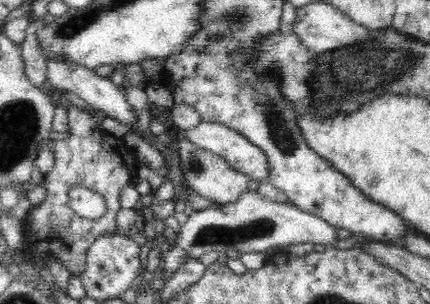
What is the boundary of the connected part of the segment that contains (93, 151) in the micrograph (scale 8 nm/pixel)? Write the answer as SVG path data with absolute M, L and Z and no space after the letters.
M70 108L68 117L68 130L65 139L58 139L54 147L54 168L44 175L43 184L46 188L47 198L39 206L33 207L32 211L27 215L27 223L24 233L24 247L18 255L24 257L33 267L35 260L48 260L49 269L50 260L53 258L61 260L67 267L67 270L77 277L81 277L85 273L85 261L87 249L93 245L93 241L101 235L109 235L109 233L117 233L116 214L120 211L119 194L123 185L131 184L131 181L125 183L117 183L119 187L111 187L113 191L109 193L111 197L104 197L107 202L107 213L97 220L86 219L80 217L73 212L70 207L70 193L73 187L88 187L99 194L103 194L101 183L107 177L95 177L95 165L109 165L109 161L113 163L121 163L121 155L127 151L117 151L117 149L127 149L127 145L119 139L113 139L111 134L106 133L99 123L91 118L90 114Z

